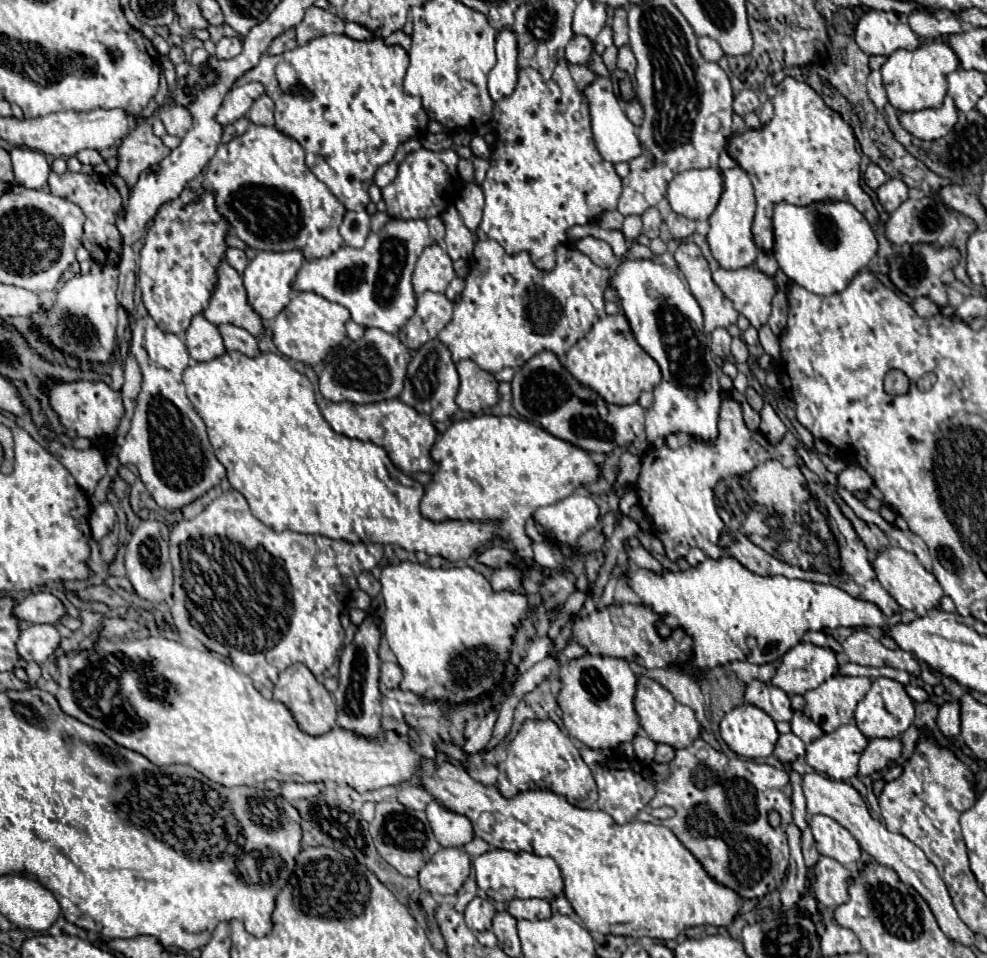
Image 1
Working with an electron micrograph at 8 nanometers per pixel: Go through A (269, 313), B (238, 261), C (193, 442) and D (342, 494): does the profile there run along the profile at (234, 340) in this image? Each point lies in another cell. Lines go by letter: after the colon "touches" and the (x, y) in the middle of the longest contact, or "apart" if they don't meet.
A: apart
B: apart
C: apart
D: touches (243, 352)

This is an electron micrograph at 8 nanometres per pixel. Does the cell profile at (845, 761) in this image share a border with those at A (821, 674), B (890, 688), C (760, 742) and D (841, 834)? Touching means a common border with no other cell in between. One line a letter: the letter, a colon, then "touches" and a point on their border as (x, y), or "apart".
A: apart
B: touches (860, 730)
C: apart
D: apart

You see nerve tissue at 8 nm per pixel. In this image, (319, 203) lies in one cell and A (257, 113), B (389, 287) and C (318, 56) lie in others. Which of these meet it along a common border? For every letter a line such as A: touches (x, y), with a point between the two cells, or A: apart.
A: touches (262, 125)
B: touches (325, 256)
C: touches (309, 167)

